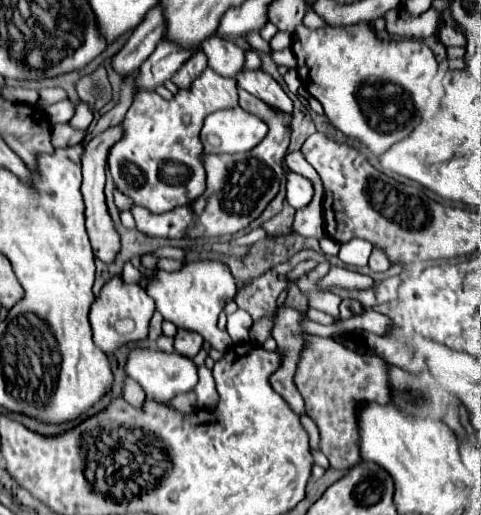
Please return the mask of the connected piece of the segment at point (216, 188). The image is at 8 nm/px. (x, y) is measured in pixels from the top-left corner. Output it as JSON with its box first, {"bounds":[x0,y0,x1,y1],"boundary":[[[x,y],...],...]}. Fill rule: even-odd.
{"bounds":[131,88,291,238],"boundary":[[[239,88],[239,106],[269,126],[263,142],[245,154],[203,154],[207,188],[191,204],[179,206],[165,214],[151,214],[147,208],[133,206],[131,214],[141,234],[153,238],[215,238],[237,234],[245,230],[255,218],[259,218],[267,204],[277,196],[281,180],[285,176],[281,164],[289,148],[291,116],[273,110],[259,98],[247,94],[243,88]]]}

